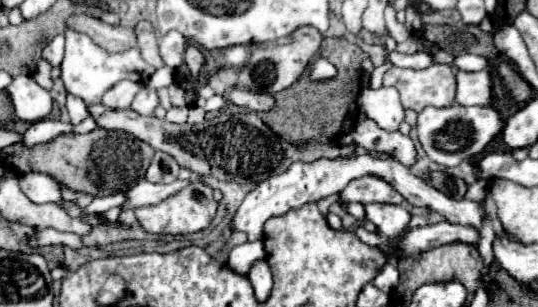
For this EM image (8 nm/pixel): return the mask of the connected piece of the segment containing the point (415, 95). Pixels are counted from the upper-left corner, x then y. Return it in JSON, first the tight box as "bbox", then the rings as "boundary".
{"bbox":[383,64,455,112],"boundary":[[[433,64],[425,70],[393,66],[385,72],[383,86],[393,86],[401,94],[405,108],[421,112],[427,106],[445,108],[455,102],[455,72],[451,66]]]}

